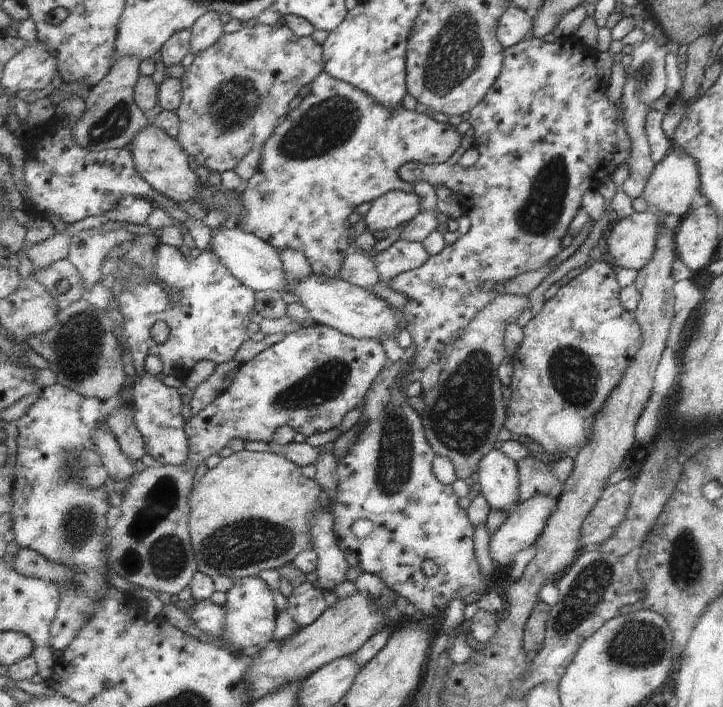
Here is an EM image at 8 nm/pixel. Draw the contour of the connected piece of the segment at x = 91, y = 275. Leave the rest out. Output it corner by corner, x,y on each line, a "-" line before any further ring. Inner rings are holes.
96,225
73,235
68,260
77,268
82,279
82,286
93,288
101,280
102,267
107,254
118,245
134,241
138,236
123,228
116,227
113,231
99,231

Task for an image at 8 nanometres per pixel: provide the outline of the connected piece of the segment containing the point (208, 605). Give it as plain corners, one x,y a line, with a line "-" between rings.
195,600
192,611
189,612
189,618
193,624
207,632
208,636
222,638
226,624
226,608
213,604
211,600

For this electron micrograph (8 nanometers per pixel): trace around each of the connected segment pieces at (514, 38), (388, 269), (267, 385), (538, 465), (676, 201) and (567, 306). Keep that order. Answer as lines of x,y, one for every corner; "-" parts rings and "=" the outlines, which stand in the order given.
512,4
511,8
499,18
497,37
503,49
517,45
531,37
533,18
529,17
523,8
=
394,239
387,249
376,255
374,265
379,274
379,282
371,290
374,294
389,302
390,283
405,272
420,268
432,258
421,242
=
309,323
299,331
287,334
281,342
271,345
243,364
231,387
208,408
187,422
190,463
204,464
209,456
219,456
234,439
270,443
282,427
289,426
306,437
337,429
345,420
347,412
351,412
363,402
363,398
373,386
373,380
382,374
385,364
387,354
383,344
377,339
351,337
320,323
=
526,457
518,463
520,475
520,500
525,503
540,493
558,496
563,491
564,482
551,474
549,463
=
671,144
667,155
654,165
640,197
647,202
648,209
682,217
689,210
692,198
698,192
699,178
695,162
683,150
=
593,263
544,302
540,312
522,328
524,340
519,354
511,358
514,374
508,387
513,398
506,408
505,428
511,435
532,438
547,454
575,457
577,450
591,444
595,417
607,404
611,392
621,384
623,372
642,346
642,332
634,316
623,308
616,273
609,263

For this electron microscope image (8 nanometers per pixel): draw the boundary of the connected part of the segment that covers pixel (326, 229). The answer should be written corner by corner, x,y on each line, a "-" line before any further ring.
326,71
311,85
310,94
301,101
296,109
289,112
287,119
282,124
279,124
279,127
273,132
273,135
267,140
267,143
261,146
261,164
257,168
257,173
247,181
246,189
241,194
243,196
242,202
244,203
245,211
243,221
237,224
239,224
239,227
244,232
255,234
255,236
261,238
279,252
285,251
286,249
303,252
311,264
312,273
327,277
339,277
346,255
353,247
353,245
349,244
349,224
345,222
351,216
351,213
353,213
353,208
355,206
361,206
361,204
371,203
392,191
413,193
414,184
402,180
400,176
401,168
405,164
415,162
427,165
447,163
449,158
462,146
463,135
460,135
451,124
438,118
429,117
425,114
417,114
416,111
405,110
405,108
399,108
397,111
391,112
387,108
381,107
381,104
374,102
356,87
335,79

